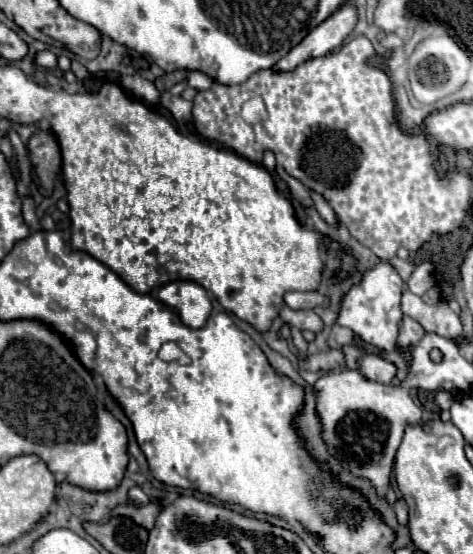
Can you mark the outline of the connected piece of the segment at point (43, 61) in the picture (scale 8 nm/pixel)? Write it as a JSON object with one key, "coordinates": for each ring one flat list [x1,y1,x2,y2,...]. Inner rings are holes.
{"coordinates":[[40,50,34,56,34,64,42,68,56,68,56,54,52,54,50,50]]}

